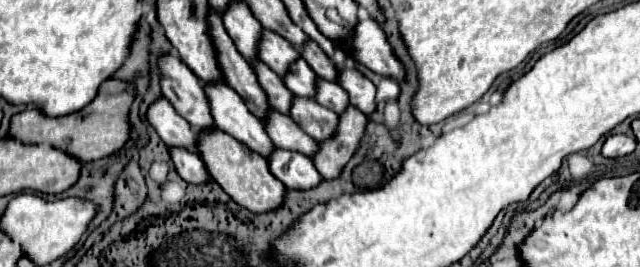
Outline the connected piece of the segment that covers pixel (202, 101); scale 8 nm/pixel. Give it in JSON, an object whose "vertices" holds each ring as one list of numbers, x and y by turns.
{"vertices":[[163,54,157,60,157,66,161,92,175,106,175,110,199,132,213,128,215,124,203,86,199,84,199,78,181,62,181,58]]}

